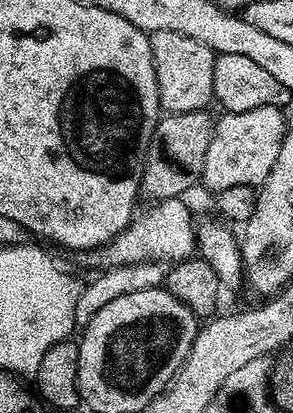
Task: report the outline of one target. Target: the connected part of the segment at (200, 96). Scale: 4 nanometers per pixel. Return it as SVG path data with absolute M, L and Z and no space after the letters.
M153 31L149 34L150 49L154 57L154 73L158 77L158 97L160 106L168 113L186 113L187 111L205 110L213 102L214 96L214 61L216 52L211 51L202 41L194 41L194 37L186 37L173 31Z

